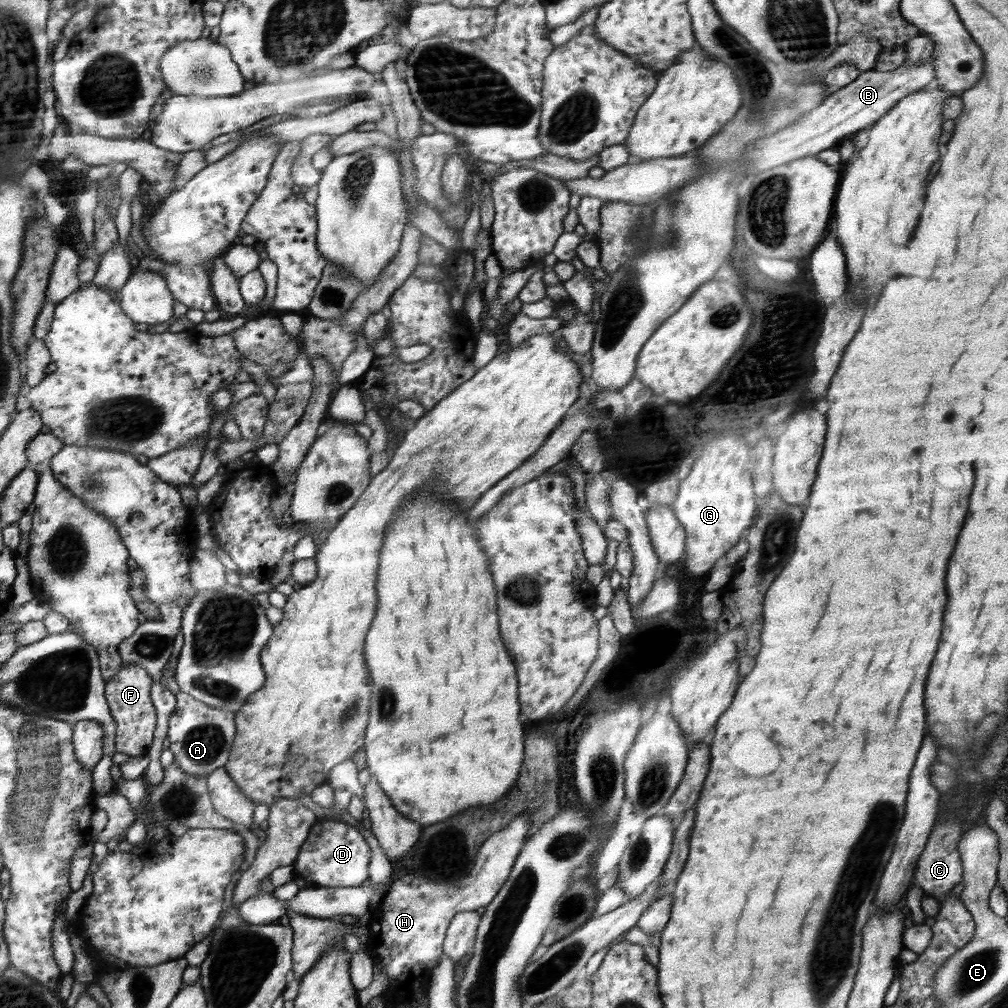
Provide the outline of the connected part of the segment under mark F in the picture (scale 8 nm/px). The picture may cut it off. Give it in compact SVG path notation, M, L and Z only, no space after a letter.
M125 663L121 672L112 681L105 683L105 697L108 699L109 709L117 723L115 750L133 756L142 756L148 752L154 730L157 725L157 712L151 699L152 676L145 667Z

